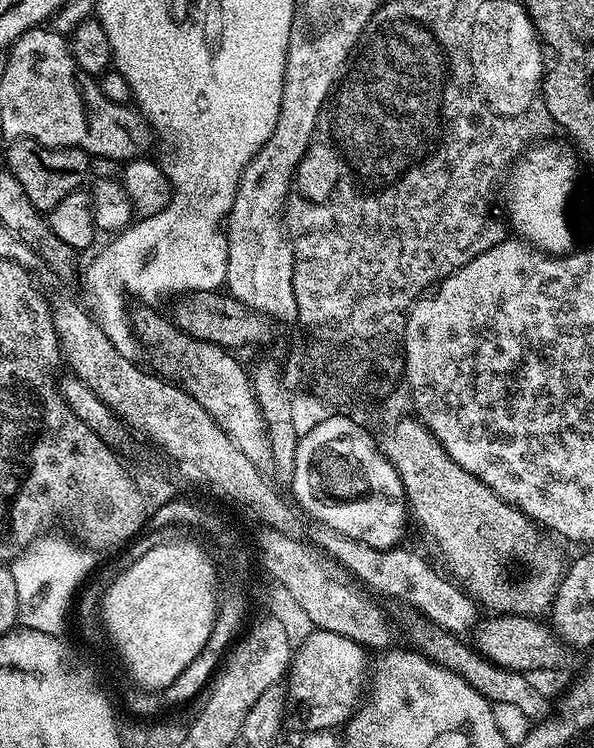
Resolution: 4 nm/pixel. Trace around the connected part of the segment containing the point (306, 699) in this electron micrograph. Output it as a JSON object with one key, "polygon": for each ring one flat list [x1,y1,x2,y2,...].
{"polygon":[[319,630,309,631,309,636,295,649,292,667,286,677,286,691,291,703,296,704,304,719,304,728,310,732,336,730,347,725,356,715,370,684,370,660,366,649,342,634]]}

